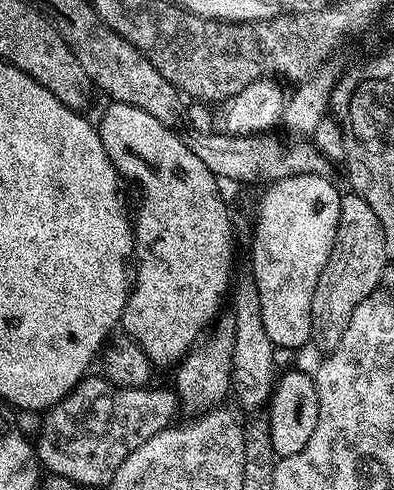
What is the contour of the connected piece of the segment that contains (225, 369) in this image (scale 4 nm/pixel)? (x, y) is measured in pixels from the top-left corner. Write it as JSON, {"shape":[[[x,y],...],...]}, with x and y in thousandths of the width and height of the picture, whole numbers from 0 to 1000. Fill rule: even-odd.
{"shape":[[[586,633],[569,635],[548,643],[541,659],[508,684],[505,692],[485,704],[485,716],[452,737],[444,759],[442,798],[449,802],[457,818],[475,824],[492,837],[533,837],[569,822],[566,814],[579,814],[586,800],[586,733],[591,731],[591,698],[602,692],[602,657],[596,643]]]}

